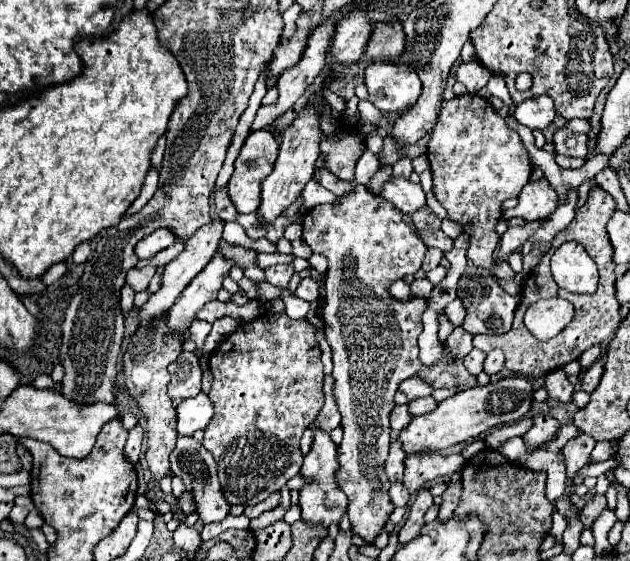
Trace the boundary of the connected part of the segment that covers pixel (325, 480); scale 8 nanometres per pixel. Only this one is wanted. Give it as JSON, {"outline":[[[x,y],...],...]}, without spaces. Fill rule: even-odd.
{"outline":[[[315,430],[315,440],[313,440],[313,446],[311,446],[311,452],[305,456],[305,464],[301,468],[301,474],[305,478],[309,478],[309,482],[301,488],[301,498],[299,498],[301,518],[305,522],[323,524],[323,526],[329,526],[331,522],[339,524],[343,512],[347,510],[347,496],[343,494],[343,490],[339,490],[339,486],[335,482],[337,468],[339,468],[337,446],[331,442],[329,434]]]}

